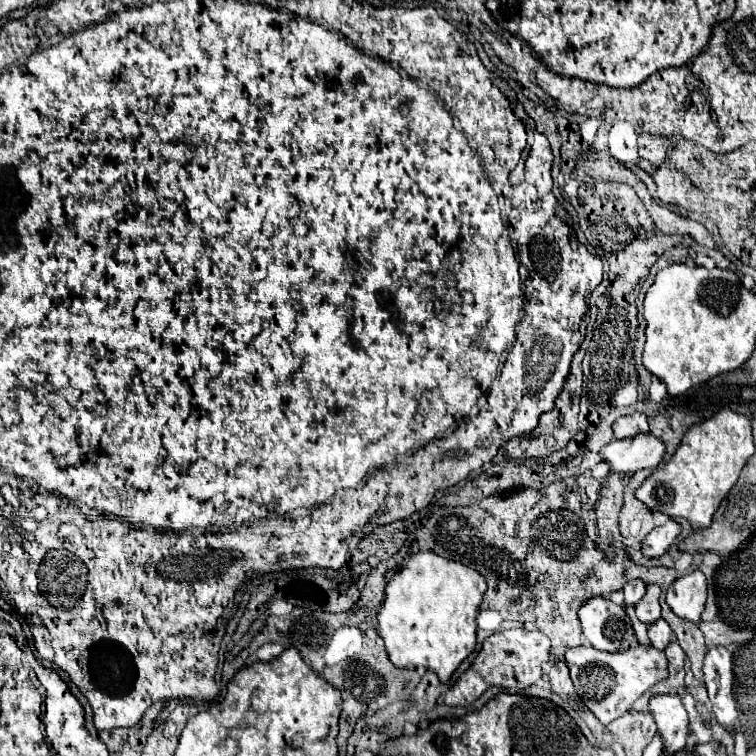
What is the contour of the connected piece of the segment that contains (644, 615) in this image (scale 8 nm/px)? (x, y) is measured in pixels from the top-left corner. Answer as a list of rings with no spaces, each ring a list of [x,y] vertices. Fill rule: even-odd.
[[[648,585],[646,595],[636,605],[636,617],[642,623],[648,623],[650,625],[650,623],[654,623],[654,621],[660,619],[660,603],[658,603],[658,597],[660,597],[660,587],[658,585]]]

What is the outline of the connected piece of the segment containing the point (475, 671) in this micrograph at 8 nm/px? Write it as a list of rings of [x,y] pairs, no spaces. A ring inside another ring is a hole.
[[[508,629],[490,635],[478,657],[474,659],[472,667],[456,681],[452,689],[448,689],[442,697],[442,705],[472,705],[488,687],[502,687],[512,691],[522,691],[532,687],[542,677],[542,667],[550,657],[550,641],[540,631],[526,631],[526,629]]]

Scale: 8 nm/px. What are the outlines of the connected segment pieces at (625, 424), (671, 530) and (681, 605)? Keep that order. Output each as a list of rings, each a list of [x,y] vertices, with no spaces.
[[[632,413],[632,415],[616,419],[612,427],[614,427],[616,439],[626,439],[640,433],[648,433],[648,419],[644,413]]]
[[[674,519],[666,521],[660,527],[654,527],[648,535],[646,541],[642,543],[642,553],[646,557],[660,557],[668,551],[668,547],[674,543],[674,539],[680,535],[680,523],[676,523]]]
[[[692,571],[678,577],[666,591],[666,603],[670,609],[692,623],[700,621],[706,603],[706,577],[702,571]]]

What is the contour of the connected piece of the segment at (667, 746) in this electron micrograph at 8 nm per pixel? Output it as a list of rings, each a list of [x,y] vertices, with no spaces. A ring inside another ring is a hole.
[[[656,695],[650,699],[650,713],[656,719],[658,731],[664,737],[664,751],[672,755],[686,747],[690,737],[688,713],[678,695]]]

